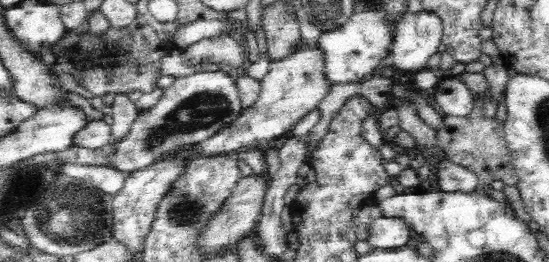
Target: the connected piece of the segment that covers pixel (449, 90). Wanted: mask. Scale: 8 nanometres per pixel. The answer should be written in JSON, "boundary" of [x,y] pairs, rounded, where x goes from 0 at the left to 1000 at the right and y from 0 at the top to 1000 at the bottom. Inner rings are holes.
{"boundary":[[[809,286],[791,370],[814,443],[851,447],[867,405],[862,359],[838,290]]]}

